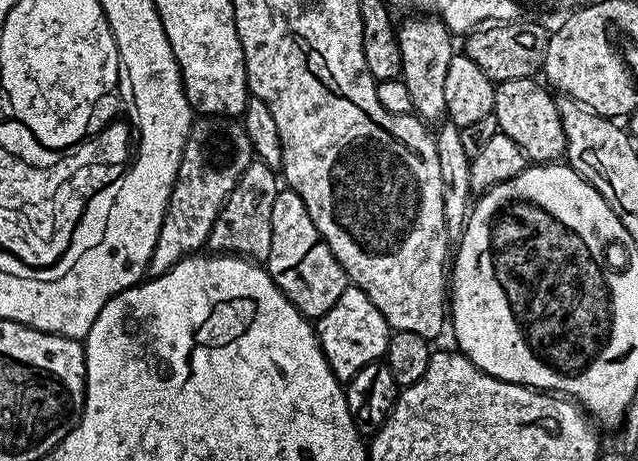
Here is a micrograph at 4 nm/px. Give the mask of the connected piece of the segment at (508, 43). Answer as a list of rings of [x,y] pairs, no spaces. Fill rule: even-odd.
[[[496,21],[491,25],[481,25],[475,31],[468,32],[463,40],[463,54],[470,57],[470,61],[474,61],[474,65],[478,65],[478,69],[482,69],[482,73],[486,73],[486,77],[490,77],[492,82],[505,83],[506,81],[514,81],[515,79],[530,79],[541,74],[544,58],[546,57],[546,45],[548,44],[549,28],[544,28],[540,23],[524,23],[525,21]]]

